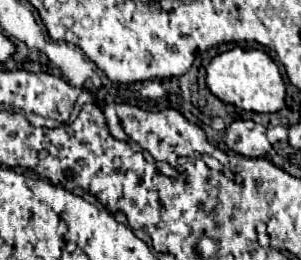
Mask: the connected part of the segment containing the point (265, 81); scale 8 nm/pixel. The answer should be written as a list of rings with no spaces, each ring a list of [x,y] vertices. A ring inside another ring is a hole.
[[[239,46],[215,56],[207,68],[207,86],[209,90],[225,104],[233,104],[247,112],[271,114],[285,106],[285,80],[271,60],[269,54],[263,50],[241,50]]]

